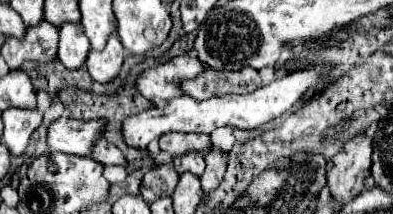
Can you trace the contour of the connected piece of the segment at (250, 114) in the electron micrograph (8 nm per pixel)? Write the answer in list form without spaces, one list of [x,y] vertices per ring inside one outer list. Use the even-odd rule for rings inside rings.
[[[313,69],[313,71],[295,71],[289,73],[285,77],[275,79],[273,83],[259,87],[253,93],[247,95],[223,95],[223,97],[213,97],[207,101],[195,101],[191,97],[177,97],[177,99],[169,99],[163,107],[151,107],[143,113],[131,115],[129,119],[125,119],[121,131],[123,131],[123,139],[127,145],[135,147],[135,149],[145,149],[149,145],[149,141],[159,139],[163,133],[169,131],[197,131],[197,133],[211,133],[217,127],[223,125],[231,125],[231,127],[239,127],[239,129],[255,129],[275,117],[279,117],[281,113],[285,113],[287,109],[291,109],[295,105],[295,101],[299,97],[303,97],[303,93],[315,85],[319,73],[323,69]]]

